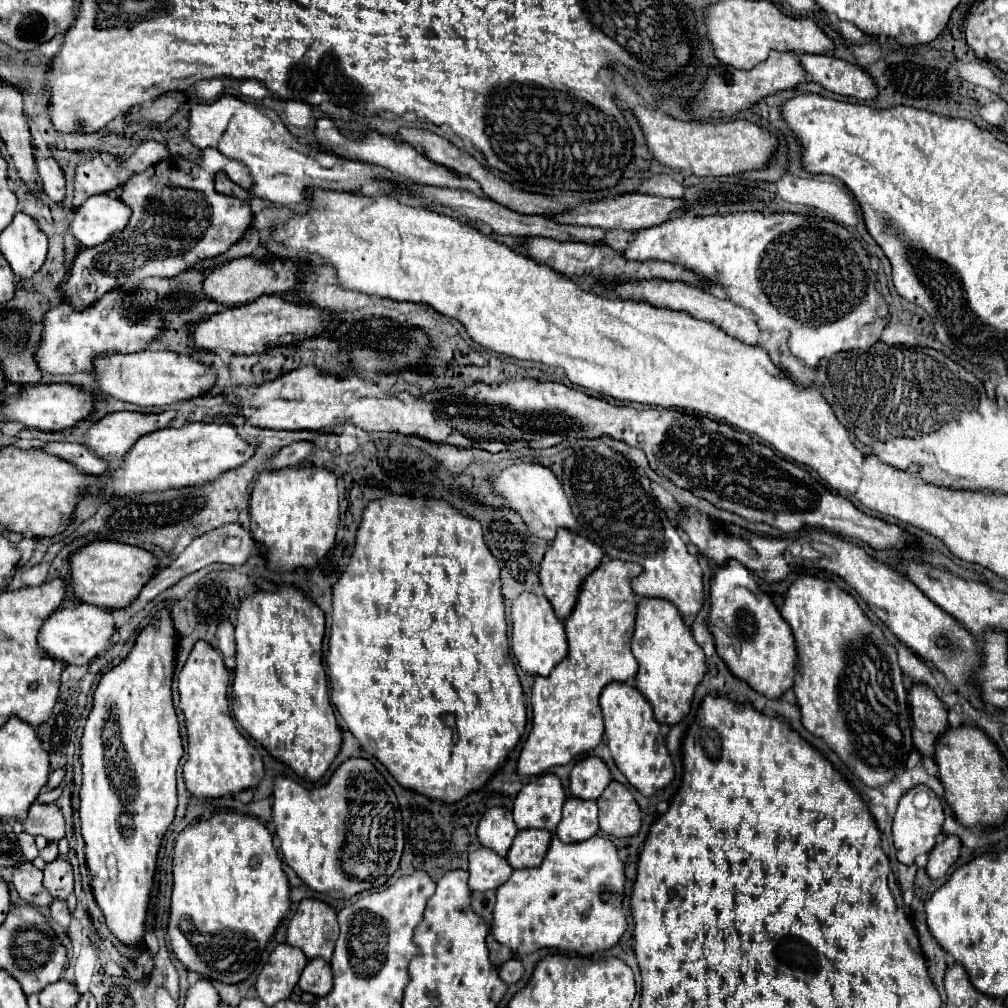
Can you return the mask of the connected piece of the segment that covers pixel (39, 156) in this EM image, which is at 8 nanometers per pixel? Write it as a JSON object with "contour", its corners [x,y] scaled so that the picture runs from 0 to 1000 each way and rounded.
{"contour":[[[36,148],[36,166],[44,191],[50,195],[52,201],[62,201],[65,195],[65,180],[60,164],[54,160],[52,154]]]}

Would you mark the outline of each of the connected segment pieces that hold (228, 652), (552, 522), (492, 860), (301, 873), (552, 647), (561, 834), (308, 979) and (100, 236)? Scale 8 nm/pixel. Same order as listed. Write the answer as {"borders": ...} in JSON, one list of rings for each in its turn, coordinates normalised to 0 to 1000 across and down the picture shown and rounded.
{"borders":[[[[228,616],[218,618],[218,626],[216,626],[216,644],[222,652],[232,652],[234,650],[234,640],[232,640],[232,622]]],[[[512,459],[500,465],[496,471],[492,471],[488,475],[488,483],[512,505],[512,509],[520,515],[528,531],[542,535],[546,539],[552,533],[552,527],[556,523],[563,527],[575,527],[573,517],[565,505],[563,493],[558,485],[558,479],[552,475],[552,471],[544,463],[532,461],[532,459]]],[[[472,842],[470,846],[466,846],[464,850],[464,864],[466,864],[466,882],[468,884],[486,884],[486,882],[494,882],[498,876],[504,874],[504,870],[508,868],[508,860],[506,856],[492,848],[492,844],[488,842]]],[[[341,755],[327,775],[315,783],[304,783],[286,771],[274,771],[270,793],[270,814],[278,832],[280,850],[308,882],[331,892],[347,892],[359,884],[379,880],[393,866],[401,842],[399,809],[391,785],[367,755]]],[[[520,588],[508,598],[508,646],[516,664],[528,672],[544,672],[546,666],[563,650],[560,620],[550,610],[550,604],[542,592]]],[[[563,791],[558,805],[558,814],[552,820],[552,830],[560,836],[581,834],[593,826],[593,799],[591,795],[579,795]]],[[[310,951],[306,953],[300,969],[298,969],[298,981],[304,985],[310,985],[312,989],[321,989],[329,983],[329,963],[327,963],[327,955],[323,955],[321,951]]],[[[93,193],[79,207],[75,207],[73,217],[69,221],[69,229],[71,229],[71,233],[75,235],[75,239],[81,245],[93,245],[93,243],[105,241],[113,233],[119,233],[123,229],[123,225],[127,223],[129,213],[131,213],[129,205],[123,203],[117,195],[111,195],[111,193]]]]}

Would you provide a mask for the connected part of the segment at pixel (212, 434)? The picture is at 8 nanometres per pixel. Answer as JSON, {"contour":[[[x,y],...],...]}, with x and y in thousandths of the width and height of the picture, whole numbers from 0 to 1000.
{"contour":[[[204,416],[181,424],[163,424],[139,434],[119,463],[111,467],[111,483],[115,489],[137,491],[165,485],[198,481],[214,475],[228,465],[242,461],[254,447],[254,438],[242,438],[232,422],[222,416]]]}

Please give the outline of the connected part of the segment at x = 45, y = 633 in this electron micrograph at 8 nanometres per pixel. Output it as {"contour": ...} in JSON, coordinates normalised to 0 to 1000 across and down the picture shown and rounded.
{"contour":[[[79,598],[75,604],[62,602],[44,616],[40,624],[40,642],[44,642],[48,650],[54,650],[54,654],[60,654],[67,660],[87,660],[91,654],[109,646],[113,628],[115,618],[107,604]]]}

